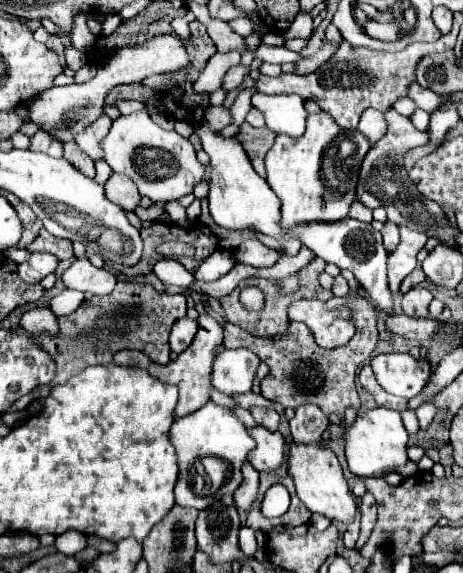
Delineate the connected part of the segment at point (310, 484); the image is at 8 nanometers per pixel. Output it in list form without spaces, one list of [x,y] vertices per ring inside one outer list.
[[[291,444],[289,474],[295,480],[299,500],[307,506],[309,512],[323,514],[333,524],[335,522],[353,524],[353,520],[357,516],[357,500],[355,500],[353,492],[349,490],[349,484],[347,484],[347,480],[343,476],[341,464],[337,462],[337,456],[329,448]]]

